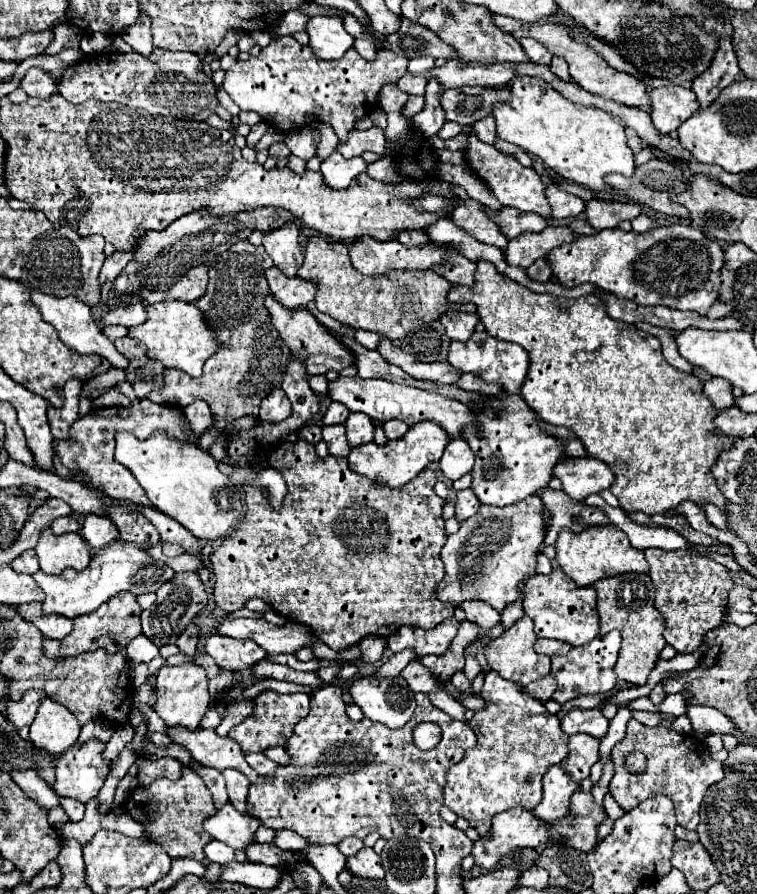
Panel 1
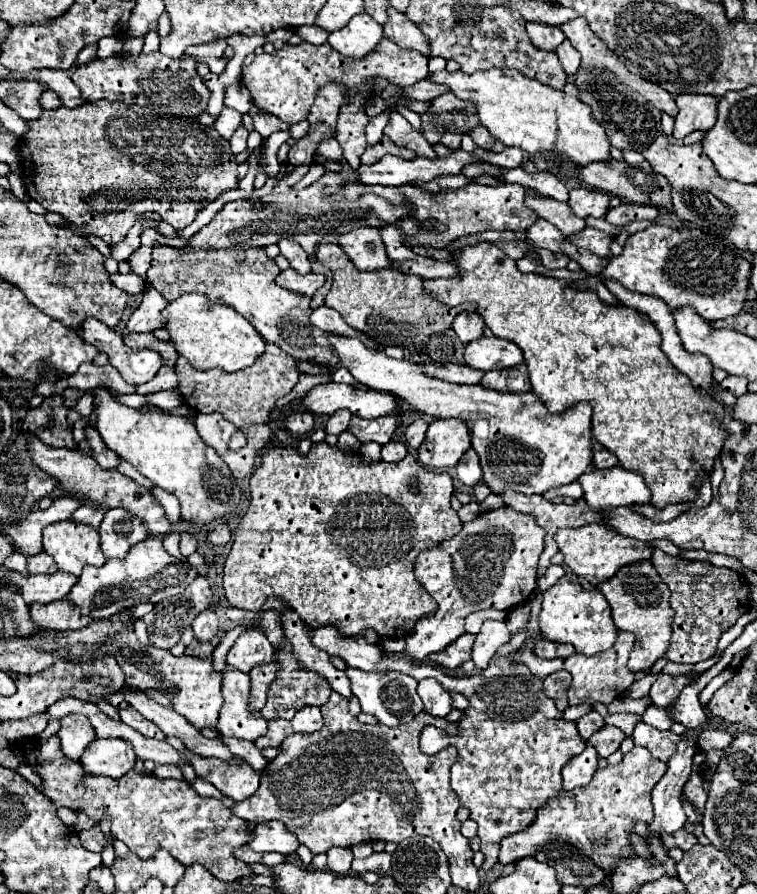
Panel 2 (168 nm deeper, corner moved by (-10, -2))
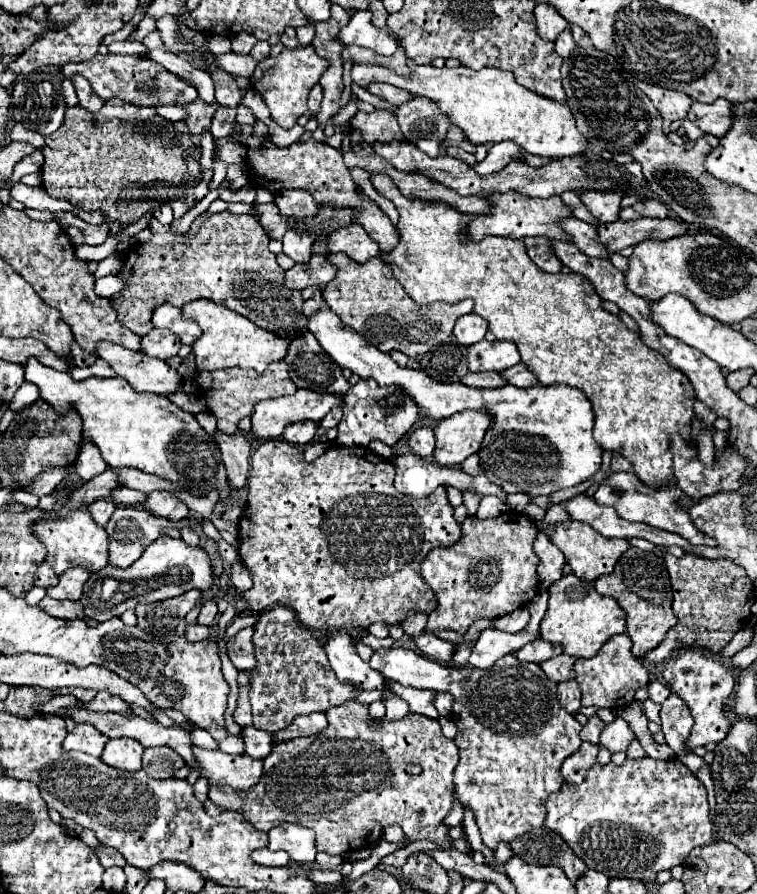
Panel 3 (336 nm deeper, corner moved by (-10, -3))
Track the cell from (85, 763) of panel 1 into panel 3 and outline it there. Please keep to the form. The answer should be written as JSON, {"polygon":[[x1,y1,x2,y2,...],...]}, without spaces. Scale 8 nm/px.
{"polygon":[[109,739,101,753,101,761,119,771,139,771,141,755,143,747,135,739]]}

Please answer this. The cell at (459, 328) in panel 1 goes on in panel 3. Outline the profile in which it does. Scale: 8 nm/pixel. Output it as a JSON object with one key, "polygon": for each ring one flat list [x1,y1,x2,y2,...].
{"polygon":[[467,313,457,319,453,335,457,337,457,343,461,345,473,345,481,341,487,333,487,321,475,313]]}

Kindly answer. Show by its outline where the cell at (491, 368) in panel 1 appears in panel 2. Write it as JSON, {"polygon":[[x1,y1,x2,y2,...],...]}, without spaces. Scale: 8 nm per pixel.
{"polygon":[[479,338,469,342,465,348,465,362,469,368,477,370,503,370,513,368,523,362,523,352,509,340,503,338]]}

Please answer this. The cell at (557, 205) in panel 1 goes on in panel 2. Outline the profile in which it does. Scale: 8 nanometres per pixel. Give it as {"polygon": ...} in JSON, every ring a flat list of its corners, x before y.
{"polygon":[[579,188,569,192,569,206,579,218,589,218,589,216,603,218,609,210,609,202,611,202,611,194,603,194,599,190]]}

